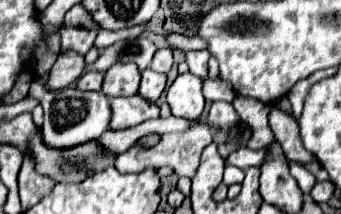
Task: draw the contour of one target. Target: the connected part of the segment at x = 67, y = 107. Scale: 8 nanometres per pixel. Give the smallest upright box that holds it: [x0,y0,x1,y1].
[29,80,111,146]

